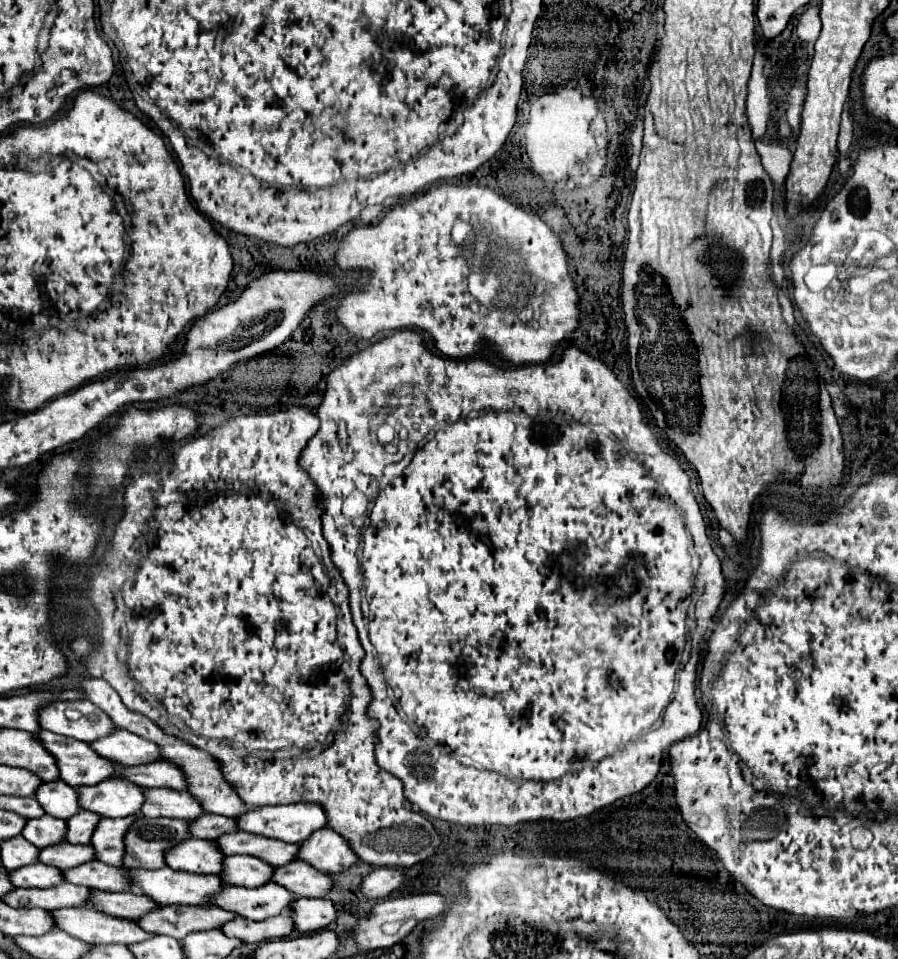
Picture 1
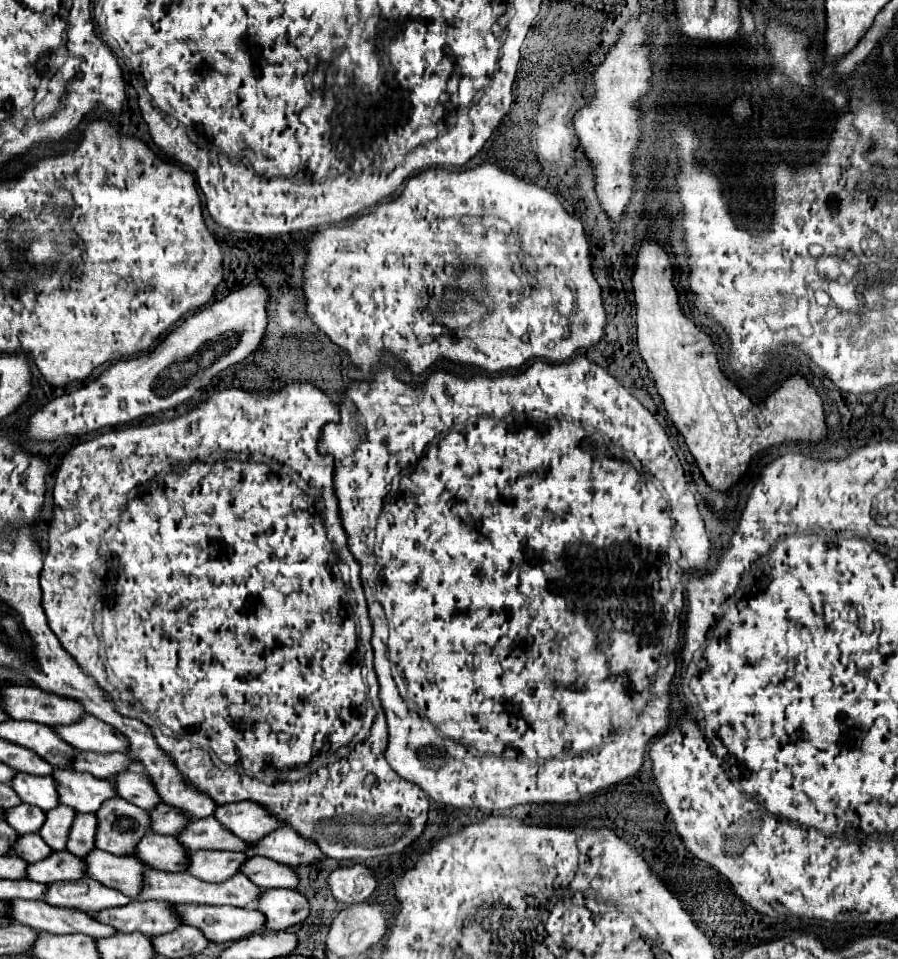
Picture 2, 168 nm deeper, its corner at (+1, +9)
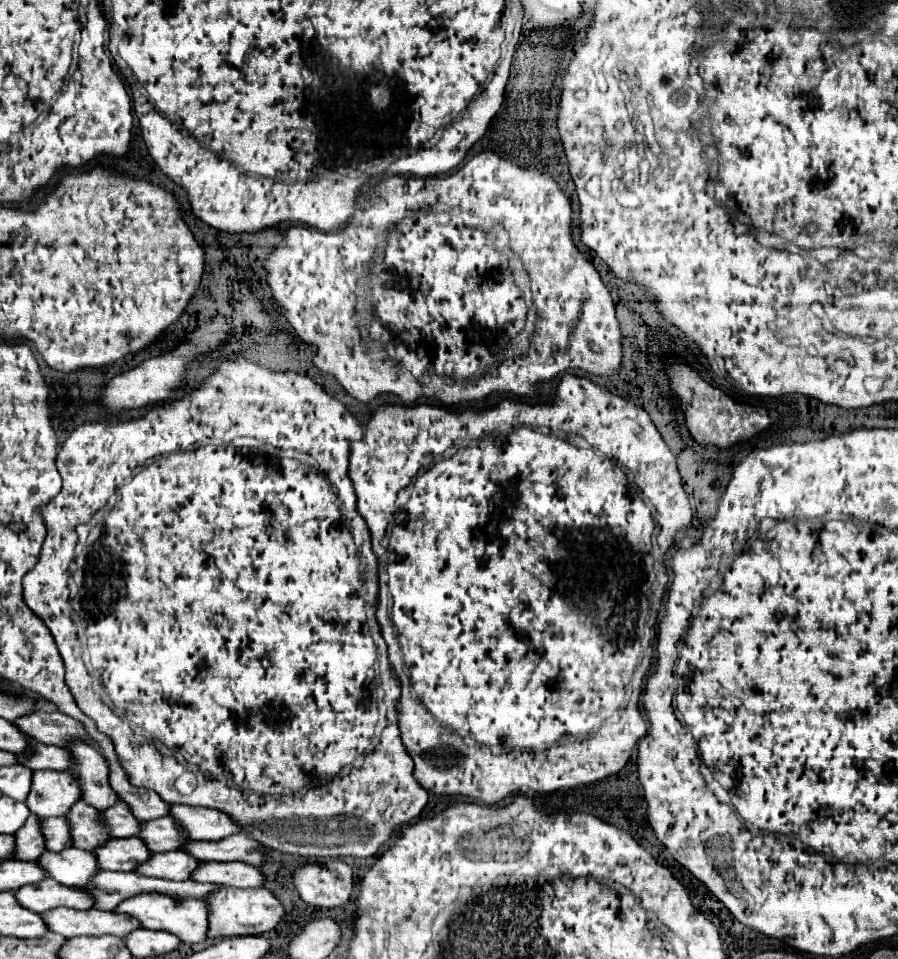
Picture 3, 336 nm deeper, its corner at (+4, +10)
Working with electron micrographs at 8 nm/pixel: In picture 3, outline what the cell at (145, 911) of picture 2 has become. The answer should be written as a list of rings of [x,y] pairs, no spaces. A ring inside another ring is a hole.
[[[54,908],[44,912],[42,918],[50,926],[52,932],[74,938],[74,936],[128,936],[130,932],[142,928],[140,920],[128,914],[118,914],[112,910],[74,910],[74,908]]]

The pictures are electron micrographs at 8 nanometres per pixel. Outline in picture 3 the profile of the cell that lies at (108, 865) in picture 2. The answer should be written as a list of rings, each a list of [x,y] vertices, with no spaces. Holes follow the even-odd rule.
[[[74,846],[62,852],[46,852],[46,856],[38,858],[38,862],[46,868],[46,872],[50,872],[50,878],[58,880],[60,884],[80,888],[90,884],[100,870],[94,852],[86,852]]]

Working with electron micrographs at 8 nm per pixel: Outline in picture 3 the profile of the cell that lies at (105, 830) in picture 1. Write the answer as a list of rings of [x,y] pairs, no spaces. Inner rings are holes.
[[[46,818],[42,820],[42,834],[46,836],[46,848],[50,852],[62,852],[72,846],[70,822],[66,818]]]

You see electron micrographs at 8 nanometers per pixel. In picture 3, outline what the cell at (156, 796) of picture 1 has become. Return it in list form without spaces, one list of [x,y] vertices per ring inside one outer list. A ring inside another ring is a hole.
[[[74,744],[74,748],[70,748],[70,752],[72,750],[74,750],[74,758],[78,760],[78,768],[72,768],[70,772],[76,774],[82,780],[82,798],[88,800],[88,804],[94,804],[94,808],[100,808],[100,810],[106,810],[112,804],[118,804],[120,796],[110,786],[110,770],[108,770],[104,754],[98,752],[90,744]]]

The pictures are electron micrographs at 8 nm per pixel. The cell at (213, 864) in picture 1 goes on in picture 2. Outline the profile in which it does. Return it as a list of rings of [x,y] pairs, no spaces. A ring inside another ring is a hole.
[[[147,833],[133,851],[143,865],[161,871],[187,871],[187,851],[175,837]]]

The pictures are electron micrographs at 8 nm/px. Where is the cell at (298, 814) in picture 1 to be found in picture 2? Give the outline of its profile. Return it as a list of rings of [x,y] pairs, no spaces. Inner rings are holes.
[[[253,801],[221,805],[215,809],[213,817],[245,843],[259,841],[273,829],[281,827],[281,823],[277,819],[273,819],[261,805],[257,805]]]

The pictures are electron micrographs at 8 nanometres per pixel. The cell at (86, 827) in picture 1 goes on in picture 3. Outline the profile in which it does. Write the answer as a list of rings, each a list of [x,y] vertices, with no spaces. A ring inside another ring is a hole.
[[[32,814],[14,836],[18,838],[18,856],[14,856],[16,860],[38,860],[46,852],[46,840],[38,816]]]

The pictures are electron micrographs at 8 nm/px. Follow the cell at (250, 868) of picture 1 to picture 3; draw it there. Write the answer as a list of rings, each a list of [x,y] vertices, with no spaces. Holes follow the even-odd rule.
[[[162,852],[154,854],[150,858],[150,864],[142,864],[142,868],[138,868],[136,872],[168,880],[188,880],[200,864],[202,862],[188,852]]]

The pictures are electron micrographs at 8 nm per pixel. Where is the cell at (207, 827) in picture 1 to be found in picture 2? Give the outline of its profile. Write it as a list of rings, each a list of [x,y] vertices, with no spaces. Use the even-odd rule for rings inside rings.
[[[165,803],[155,805],[149,811],[149,817],[151,817],[151,825],[149,825],[151,831],[159,833],[159,835],[175,835],[189,823],[187,817],[183,817],[181,813],[177,813],[177,809],[173,809]]]

